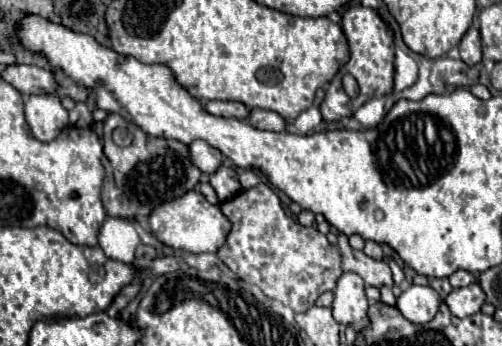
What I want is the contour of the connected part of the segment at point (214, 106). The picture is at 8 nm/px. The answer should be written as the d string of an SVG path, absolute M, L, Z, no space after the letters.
M208 101L208 103L204 103L204 109L218 117L246 119L246 115L248 115L248 107L238 101Z

